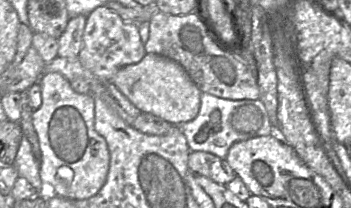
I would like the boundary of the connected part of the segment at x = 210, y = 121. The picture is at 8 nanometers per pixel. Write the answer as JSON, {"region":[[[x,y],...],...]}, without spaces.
{"region":[[[203,92],[200,99],[198,115],[179,126],[191,151],[208,152],[226,158],[234,143],[273,134],[273,126],[260,99],[229,100]]]}

